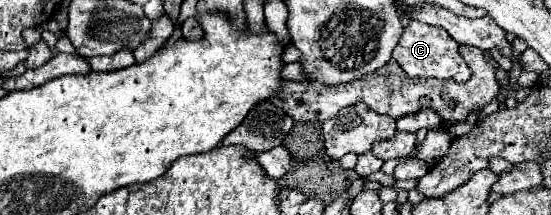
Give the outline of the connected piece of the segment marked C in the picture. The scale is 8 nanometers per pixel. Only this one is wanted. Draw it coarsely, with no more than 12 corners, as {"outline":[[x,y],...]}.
{"outline":[[409,24],[393,60],[411,78],[467,82],[459,44],[437,26]]}

